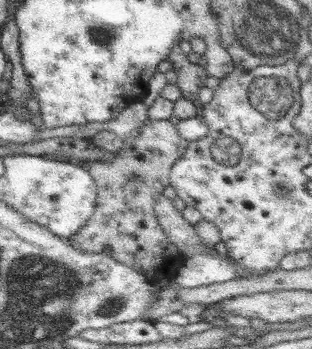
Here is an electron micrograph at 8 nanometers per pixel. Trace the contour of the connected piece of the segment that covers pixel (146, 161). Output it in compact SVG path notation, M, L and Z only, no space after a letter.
M146 118L136 130L140 132L136 138L123 139L124 146L114 153L114 162L65 160L85 170L97 187L93 212L68 242L84 253L112 256L156 284L160 279L172 279L182 265L183 257L157 222L153 214L153 197L162 194L162 189L169 185L170 169L182 158L188 142L178 135L176 126L168 120Z

